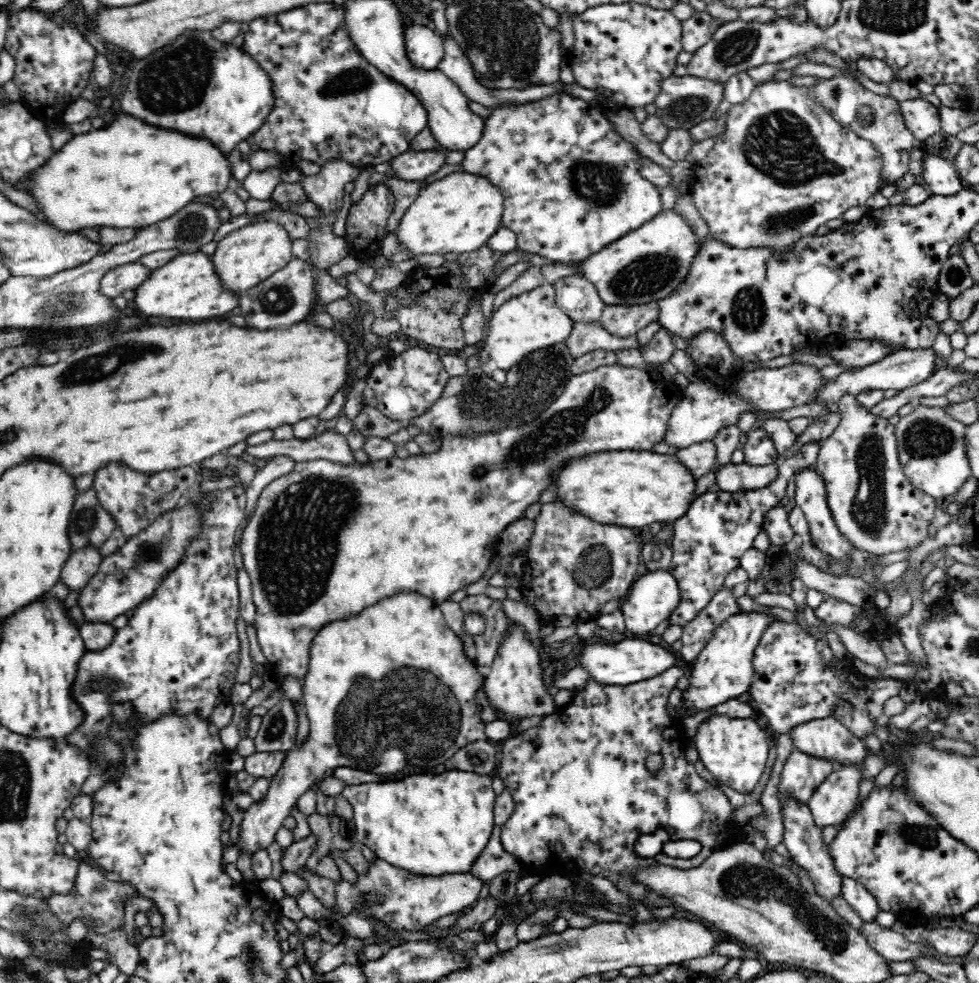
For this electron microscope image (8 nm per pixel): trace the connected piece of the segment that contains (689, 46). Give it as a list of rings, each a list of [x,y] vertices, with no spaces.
[[[694,11],[692,18],[682,21],[682,50],[692,53],[698,50],[720,27],[718,19],[707,11]]]

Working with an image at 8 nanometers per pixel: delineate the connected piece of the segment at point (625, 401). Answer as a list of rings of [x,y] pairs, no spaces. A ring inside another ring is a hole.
[[[621,365],[600,366],[596,370],[573,375],[567,379],[563,391],[546,410],[542,411],[532,423],[516,427],[502,427],[500,431],[488,431],[481,435],[445,434],[441,439],[441,446],[437,452],[421,455],[410,455],[400,458],[394,455],[380,461],[354,462],[354,464],[338,464],[328,460],[317,459],[307,462],[298,462],[292,472],[280,476],[270,482],[259,495],[254,512],[243,530],[240,550],[243,558],[243,568],[251,580],[251,591],[255,614],[253,626],[256,628],[258,643],[261,646],[266,660],[272,664],[271,674],[278,678],[293,676],[302,682],[306,676],[309,665],[309,648],[314,636],[322,626],[329,622],[345,619],[350,615],[362,614],[362,610],[378,604],[383,598],[401,592],[420,593],[433,601],[443,601],[450,598],[453,592],[465,589],[466,586],[478,582],[494,559],[492,546],[497,543],[502,530],[512,522],[524,517],[524,510],[538,502],[542,492],[546,492],[554,484],[554,474],[570,464],[574,458],[584,458],[594,452],[612,452],[622,450],[652,451],[652,448],[664,440],[668,430],[670,414],[682,397],[683,389],[670,380],[667,384],[658,378],[652,378],[648,371],[635,367]],[[538,464],[538,472],[524,472],[526,466]]]

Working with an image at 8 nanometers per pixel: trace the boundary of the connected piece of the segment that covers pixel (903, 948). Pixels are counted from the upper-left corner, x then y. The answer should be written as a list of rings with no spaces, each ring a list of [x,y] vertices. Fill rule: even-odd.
[[[875,920],[872,922],[863,921],[861,933],[870,947],[882,955],[886,961],[911,961],[922,956],[932,955],[922,943],[914,943],[905,940],[905,936],[894,931],[892,928],[880,926]]]

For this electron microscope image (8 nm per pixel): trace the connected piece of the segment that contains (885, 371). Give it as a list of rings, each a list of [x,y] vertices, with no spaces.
[[[922,348],[917,350],[902,349],[900,352],[894,352],[894,354],[888,354],[886,358],[860,369],[852,369],[851,372],[842,372],[840,376],[834,378],[834,380],[823,380],[820,385],[820,390],[814,398],[813,405],[816,403],[824,402],[828,404],[836,404],[845,396],[852,395],[857,397],[865,391],[882,390],[888,391],[890,389],[896,389],[900,392],[908,388],[917,386],[919,382],[928,379],[933,375],[936,368],[937,355],[934,352],[934,348]]]

